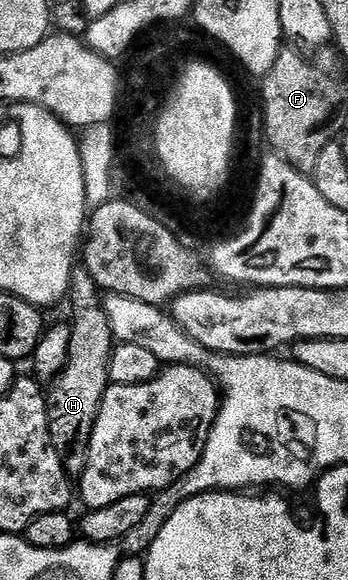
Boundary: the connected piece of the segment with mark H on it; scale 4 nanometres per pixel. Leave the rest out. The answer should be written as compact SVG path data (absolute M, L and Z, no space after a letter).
M77 264L72 270L70 302L76 318L70 321L72 334L68 358L64 370L51 382L47 390L48 426L54 451L66 467L68 476L80 478L86 471L86 459L90 451L90 435L94 435L94 423L102 407L102 399L109 387L110 359L114 348L114 338L110 319L102 315L102 290L96 286L90 271L84 264Z

